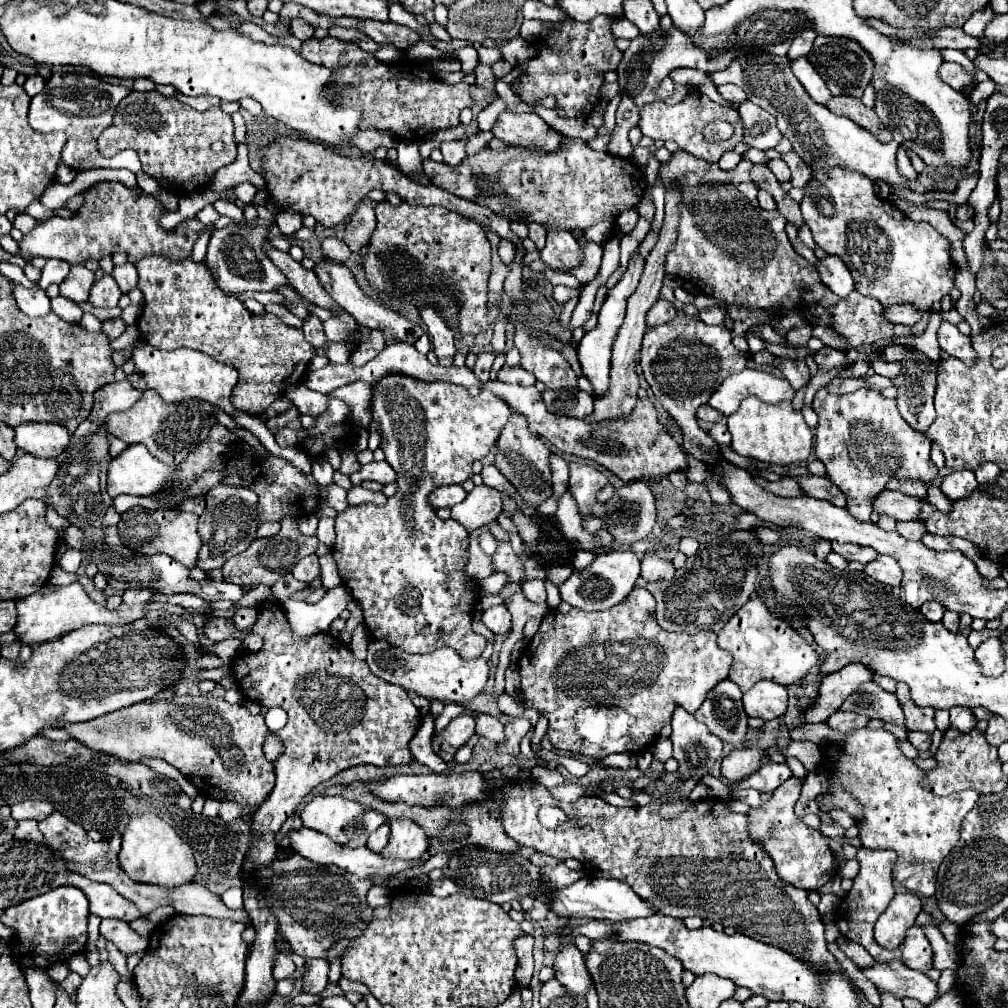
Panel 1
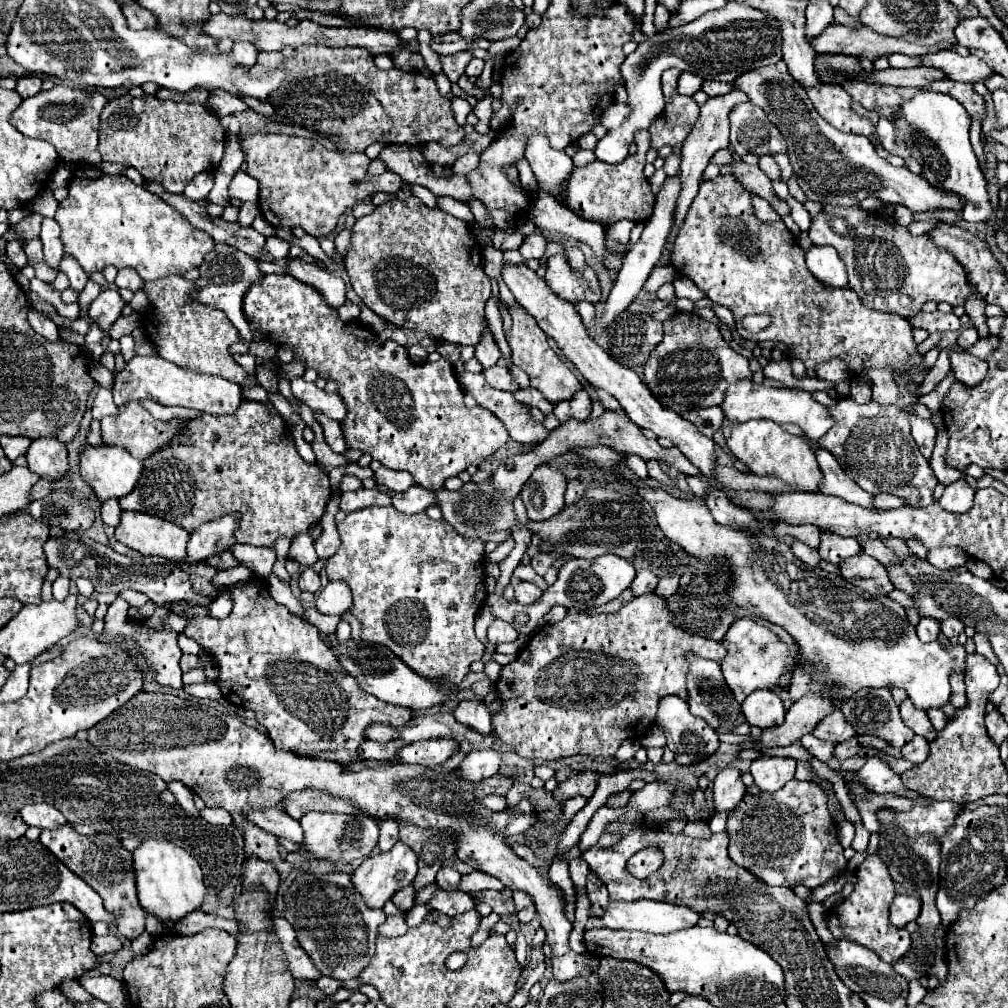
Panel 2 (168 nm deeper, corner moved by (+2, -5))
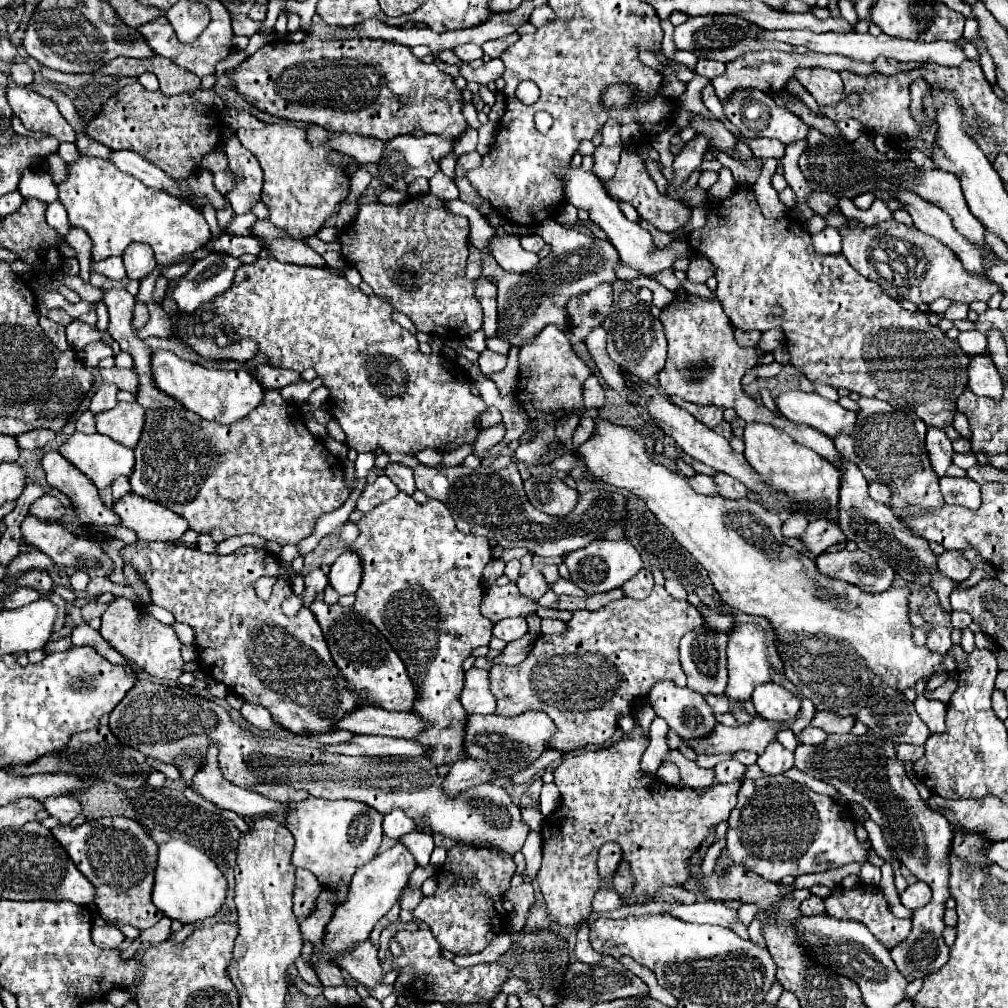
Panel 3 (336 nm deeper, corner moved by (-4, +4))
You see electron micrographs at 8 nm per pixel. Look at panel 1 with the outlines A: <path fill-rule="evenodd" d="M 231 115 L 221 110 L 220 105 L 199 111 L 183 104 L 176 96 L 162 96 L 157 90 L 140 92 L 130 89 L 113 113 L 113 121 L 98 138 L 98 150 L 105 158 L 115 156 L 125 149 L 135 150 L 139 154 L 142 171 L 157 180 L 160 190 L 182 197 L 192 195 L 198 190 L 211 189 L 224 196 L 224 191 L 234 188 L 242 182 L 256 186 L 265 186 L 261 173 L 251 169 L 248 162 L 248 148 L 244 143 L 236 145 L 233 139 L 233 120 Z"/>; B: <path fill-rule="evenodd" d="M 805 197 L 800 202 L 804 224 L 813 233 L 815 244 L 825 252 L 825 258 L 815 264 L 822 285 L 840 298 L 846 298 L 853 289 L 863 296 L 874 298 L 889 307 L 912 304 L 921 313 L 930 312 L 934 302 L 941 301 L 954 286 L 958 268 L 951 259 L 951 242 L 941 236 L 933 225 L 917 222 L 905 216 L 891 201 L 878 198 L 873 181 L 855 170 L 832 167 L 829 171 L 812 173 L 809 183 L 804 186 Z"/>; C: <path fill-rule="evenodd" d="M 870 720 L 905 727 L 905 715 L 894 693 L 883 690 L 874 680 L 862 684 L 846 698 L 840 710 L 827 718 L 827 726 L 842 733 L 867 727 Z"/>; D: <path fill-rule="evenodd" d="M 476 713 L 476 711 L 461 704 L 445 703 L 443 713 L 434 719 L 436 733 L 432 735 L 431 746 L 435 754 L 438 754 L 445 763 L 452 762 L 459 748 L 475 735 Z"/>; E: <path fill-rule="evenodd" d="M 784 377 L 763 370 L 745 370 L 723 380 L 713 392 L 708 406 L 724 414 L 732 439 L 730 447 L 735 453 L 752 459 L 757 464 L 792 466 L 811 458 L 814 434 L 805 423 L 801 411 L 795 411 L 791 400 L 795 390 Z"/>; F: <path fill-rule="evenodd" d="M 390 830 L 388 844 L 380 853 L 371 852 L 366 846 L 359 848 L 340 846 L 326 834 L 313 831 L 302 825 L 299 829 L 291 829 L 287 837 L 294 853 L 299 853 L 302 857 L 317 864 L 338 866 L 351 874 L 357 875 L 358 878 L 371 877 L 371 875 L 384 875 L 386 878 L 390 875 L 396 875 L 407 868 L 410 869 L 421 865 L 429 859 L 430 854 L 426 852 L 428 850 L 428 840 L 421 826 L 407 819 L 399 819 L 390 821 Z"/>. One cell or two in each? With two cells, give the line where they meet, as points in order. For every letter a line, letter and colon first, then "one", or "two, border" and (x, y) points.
A: two, border (238, 145), (234, 159), (222, 166), (212, 176), (209, 187)
B: two, border (827, 255), (834, 254), (845, 264), (850, 271), (854, 288)
C: two, border (840, 709), (860, 713), (870, 719)
D: two, border (467, 708), (441, 731), (436, 733)
E: two, border (790, 401), (769, 404), (756, 396), (748, 396), (735, 412), (725, 418)
F: two, border (425, 851), (416, 860), (388, 858), (380, 852)

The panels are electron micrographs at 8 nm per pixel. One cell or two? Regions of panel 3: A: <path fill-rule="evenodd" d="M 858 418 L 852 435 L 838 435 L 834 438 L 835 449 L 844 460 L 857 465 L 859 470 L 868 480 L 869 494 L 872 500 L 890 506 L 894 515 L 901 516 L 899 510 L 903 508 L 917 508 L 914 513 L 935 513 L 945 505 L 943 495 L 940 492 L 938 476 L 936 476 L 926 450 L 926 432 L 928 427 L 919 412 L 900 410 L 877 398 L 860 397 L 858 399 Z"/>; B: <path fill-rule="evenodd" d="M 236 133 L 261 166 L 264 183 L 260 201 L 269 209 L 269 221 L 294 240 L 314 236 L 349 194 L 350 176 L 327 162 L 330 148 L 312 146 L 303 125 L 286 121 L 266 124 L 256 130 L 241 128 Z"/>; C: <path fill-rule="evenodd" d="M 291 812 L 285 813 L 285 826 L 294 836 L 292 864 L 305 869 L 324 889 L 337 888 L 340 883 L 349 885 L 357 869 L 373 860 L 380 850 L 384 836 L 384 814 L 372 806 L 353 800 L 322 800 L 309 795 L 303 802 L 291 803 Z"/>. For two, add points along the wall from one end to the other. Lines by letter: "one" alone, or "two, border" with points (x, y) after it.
A: two, border (868, 482), (873, 480), (880, 481), (890, 490), (891, 497), (888, 504)
B: one
C: one

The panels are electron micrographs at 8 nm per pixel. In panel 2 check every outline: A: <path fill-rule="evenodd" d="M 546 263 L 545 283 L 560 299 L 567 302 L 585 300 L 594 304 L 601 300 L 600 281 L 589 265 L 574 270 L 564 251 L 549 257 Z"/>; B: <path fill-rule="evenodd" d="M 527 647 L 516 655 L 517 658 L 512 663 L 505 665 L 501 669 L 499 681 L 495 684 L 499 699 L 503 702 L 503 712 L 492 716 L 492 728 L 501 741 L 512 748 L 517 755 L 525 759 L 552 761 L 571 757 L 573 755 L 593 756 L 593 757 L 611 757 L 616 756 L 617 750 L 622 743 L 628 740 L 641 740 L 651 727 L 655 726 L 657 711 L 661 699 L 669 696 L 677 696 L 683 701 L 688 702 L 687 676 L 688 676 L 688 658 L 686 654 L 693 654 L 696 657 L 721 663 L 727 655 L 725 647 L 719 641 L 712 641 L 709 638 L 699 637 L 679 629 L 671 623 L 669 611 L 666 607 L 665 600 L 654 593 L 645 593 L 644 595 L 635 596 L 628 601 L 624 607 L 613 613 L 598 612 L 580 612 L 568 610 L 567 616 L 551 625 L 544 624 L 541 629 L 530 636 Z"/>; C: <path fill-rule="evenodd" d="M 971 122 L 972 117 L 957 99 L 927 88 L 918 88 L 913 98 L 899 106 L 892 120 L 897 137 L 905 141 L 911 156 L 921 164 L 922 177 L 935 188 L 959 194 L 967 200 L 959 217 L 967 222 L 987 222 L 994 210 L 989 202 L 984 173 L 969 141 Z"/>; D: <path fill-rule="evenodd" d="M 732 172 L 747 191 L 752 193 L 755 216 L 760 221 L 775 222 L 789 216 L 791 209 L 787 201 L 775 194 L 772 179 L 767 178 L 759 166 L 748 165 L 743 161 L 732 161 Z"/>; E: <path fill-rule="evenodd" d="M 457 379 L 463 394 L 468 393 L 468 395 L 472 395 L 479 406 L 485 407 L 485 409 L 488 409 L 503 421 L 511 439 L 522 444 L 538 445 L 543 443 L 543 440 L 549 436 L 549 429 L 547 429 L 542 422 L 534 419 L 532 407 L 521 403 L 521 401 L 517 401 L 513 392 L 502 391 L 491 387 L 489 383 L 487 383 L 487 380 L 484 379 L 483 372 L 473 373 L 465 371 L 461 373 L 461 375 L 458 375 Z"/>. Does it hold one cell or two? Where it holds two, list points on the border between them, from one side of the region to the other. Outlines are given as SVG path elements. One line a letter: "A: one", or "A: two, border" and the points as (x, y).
A: one
B: one
C: one
D: two, border (752, 196), (756, 195), (763, 198), (781, 218)
E: one

